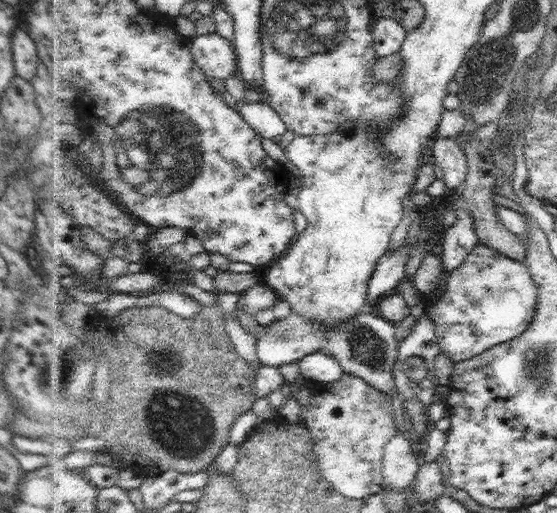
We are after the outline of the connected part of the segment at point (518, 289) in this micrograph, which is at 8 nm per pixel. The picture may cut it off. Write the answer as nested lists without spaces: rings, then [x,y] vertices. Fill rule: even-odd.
[[[479,244],[467,257],[457,271],[446,278],[446,285],[439,302],[430,314],[437,325],[439,342],[452,360],[457,364],[473,360],[495,345],[511,341],[525,333],[528,326],[535,320],[539,302],[539,287],[527,263],[509,258],[493,246]]]

